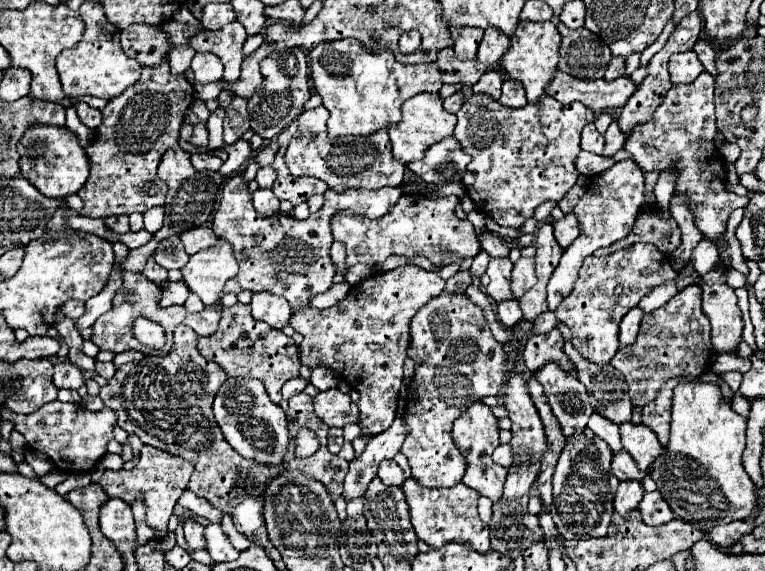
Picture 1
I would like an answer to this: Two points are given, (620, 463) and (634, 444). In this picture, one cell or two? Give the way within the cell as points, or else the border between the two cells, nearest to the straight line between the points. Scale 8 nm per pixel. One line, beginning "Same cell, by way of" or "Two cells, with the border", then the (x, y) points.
Two cells, with the border (623, 448), (627, 450), (629, 454), (631, 454), (633, 460), (635, 460), (635, 462), (637, 463), (639, 470), (646, 472)

